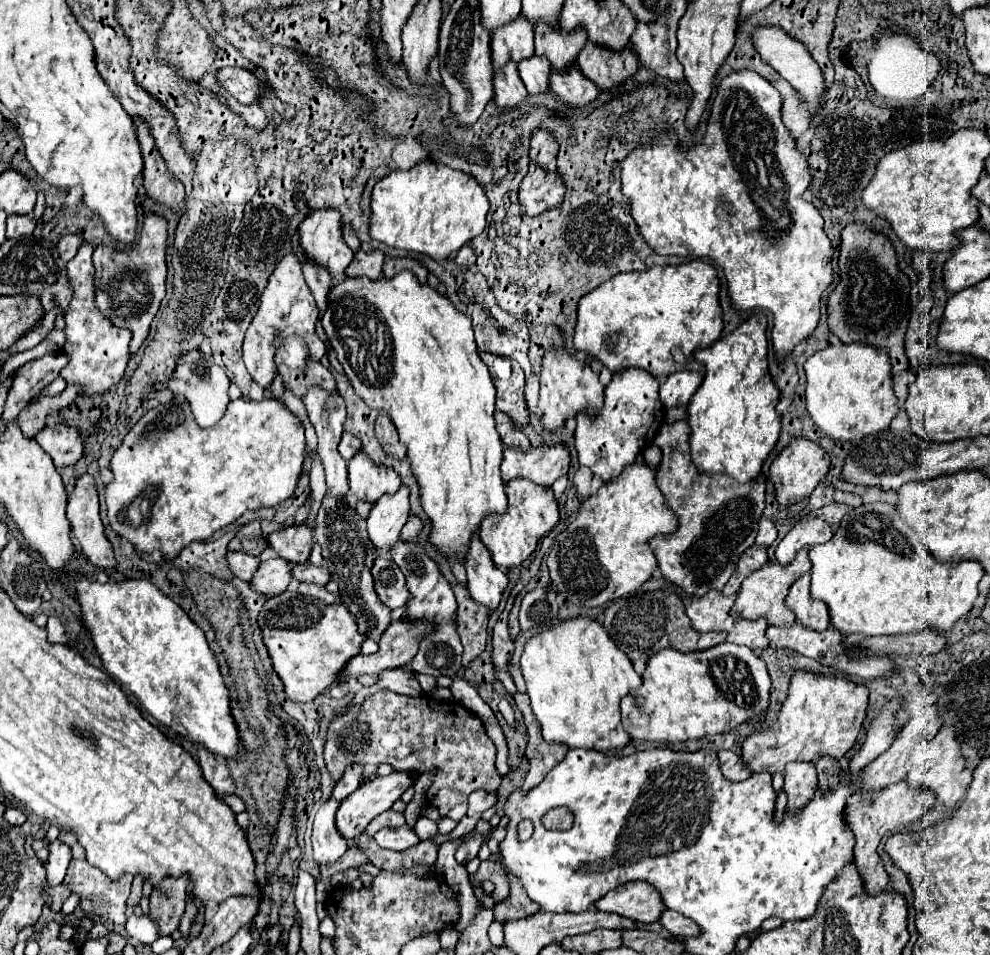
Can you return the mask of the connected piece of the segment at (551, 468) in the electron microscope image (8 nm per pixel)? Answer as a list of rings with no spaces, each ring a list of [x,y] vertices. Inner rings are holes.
[[[562,444],[536,450],[516,450],[506,448],[502,460],[502,480],[504,484],[514,478],[528,478],[540,486],[552,486],[558,478],[566,476],[570,468],[568,448]]]

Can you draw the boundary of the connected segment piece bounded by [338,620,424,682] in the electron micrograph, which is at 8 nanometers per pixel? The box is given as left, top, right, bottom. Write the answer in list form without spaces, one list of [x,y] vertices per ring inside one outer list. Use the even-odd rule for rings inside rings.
[[[394,620],[380,638],[380,650],[372,656],[358,654],[356,658],[348,660],[340,672],[338,682],[348,682],[350,678],[358,678],[362,674],[380,674],[390,668],[408,666],[416,654],[420,634],[424,634],[420,626],[404,626],[404,622]]]

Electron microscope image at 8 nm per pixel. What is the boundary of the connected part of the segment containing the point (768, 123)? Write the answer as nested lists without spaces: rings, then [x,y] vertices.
[[[750,70],[732,72],[716,88],[714,106],[712,106],[712,114],[710,114],[710,120],[708,120],[708,132],[706,132],[706,138],[700,146],[690,148],[688,152],[682,152],[682,150],[678,150],[678,140],[674,136],[662,136],[662,140],[656,140],[650,146],[638,146],[622,162],[622,192],[630,200],[630,214],[632,214],[634,222],[638,224],[638,230],[640,230],[642,238],[646,240],[646,244],[656,254],[662,254],[662,256],[684,256],[684,258],[692,258],[692,260],[702,260],[702,258],[712,260],[716,266],[720,266],[724,270],[724,276],[726,276],[726,282],[728,282],[728,296],[732,300],[734,310],[738,310],[738,312],[748,312],[748,310],[768,310],[768,312],[772,312],[772,316],[774,316],[772,346],[774,346],[774,354],[776,354],[778,362],[782,362],[784,356],[790,354],[796,348],[796,344],[800,344],[802,340],[806,340],[814,332],[814,328],[818,324],[818,318],[820,318],[820,296],[826,288],[830,288],[830,284],[834,280],[834,272],[832,272],[834,248],[832,248],[828,236],[822,230],[824,220],[822,220],[820,212],[810,202],[806,202],[802,198],[804,190],[810,186],[808,162],[796,150],[794,138],[788,134],[786,126],[782,124],[780,108],[782,108],[782,96],[768,80],[764,80],[760,74],[750,72]]]

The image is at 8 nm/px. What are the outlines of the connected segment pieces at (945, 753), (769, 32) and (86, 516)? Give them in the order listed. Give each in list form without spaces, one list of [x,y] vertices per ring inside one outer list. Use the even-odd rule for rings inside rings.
[[[940,728],[940,732],[924,746],[922,752],[916,752],[914,756],[914,766],[908,772],[908,786],[920,788],[926,786],[936,794],[938,804],[942,804],[944,808],[956,808],[958,802],[962,800],[962,786],[960,786],[960,772],[964,770],[964,756],[960,752],[960,746],[956,742],[954,730],[952,728]]]
[[[760,26],[754,30],[752,34],[754,38],[754,46],[760,52],[760,56],[780,72],[782,78],[786,78],[806,100],[806,108],[812,112],[812,116],[820,110],[820,102],[822,102],[822,92],[824,92],[824,78],[820,74],[820,68],[816,66],[816,62],[812,60],[812,56],[808,54],[808,50],[804,48],[804,44],[796,42],[794,38],[790,38],[788,34],[784,34],[780,28],[776,26]]]
[[[84,474],[84,476],[78,478],[76,488],[74,488],[74,494],[68,498],[66,516],[68,516],[70,524],[72,524],[72,532],[74,532],[74,536],[76,536],[76,540],[78,540],[78,544],[80,544],[80,550],[86,554],[86,558],[88,558],[94,566],[102,568],[102,570],[110,576],[112,582],[116,582],[116,580],[112,578],[112,574],[116,572],[116,558],[114,558],[114,552],[112,552],[110,542],[108,542],[106,536],[104,536],[104,526],[102,526],[102,520],[100,520],[100,516],[98,516],[98,492],[96,492],[96,486],[94,486],[92,476]]]

